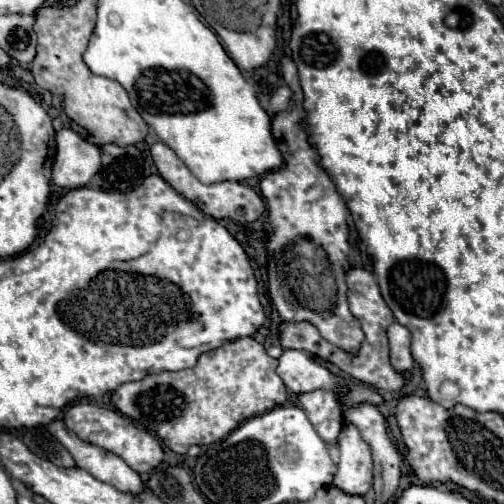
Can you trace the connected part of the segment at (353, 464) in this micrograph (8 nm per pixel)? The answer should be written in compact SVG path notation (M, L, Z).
M346 424L338 438L340 462L334 486L346 494L364 496L372 486L372 452L354 424Z

